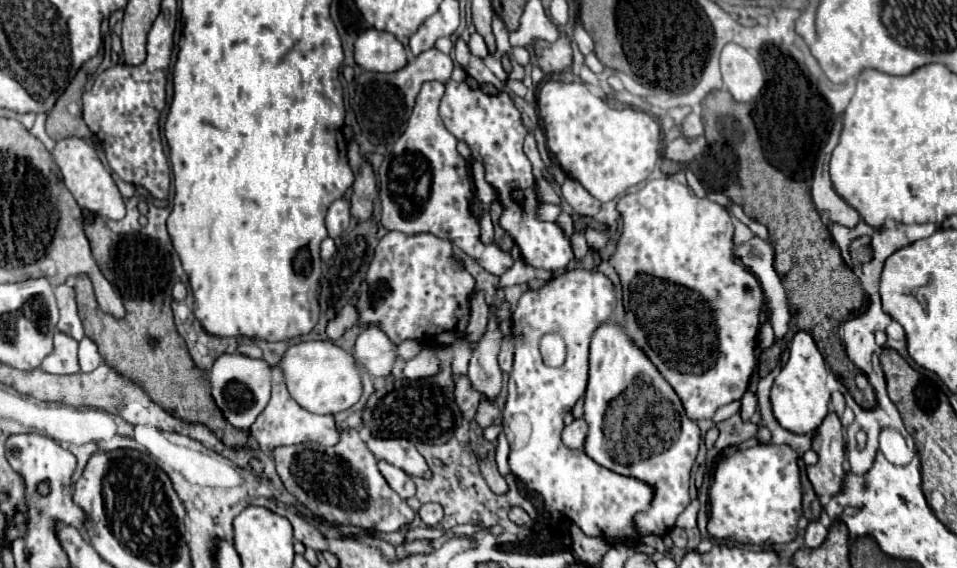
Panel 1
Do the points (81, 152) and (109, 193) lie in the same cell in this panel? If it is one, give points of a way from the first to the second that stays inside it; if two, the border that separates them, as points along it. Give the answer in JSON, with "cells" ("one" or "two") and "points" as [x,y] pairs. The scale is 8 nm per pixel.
{"cells":"one","points":[[87,156]]}

